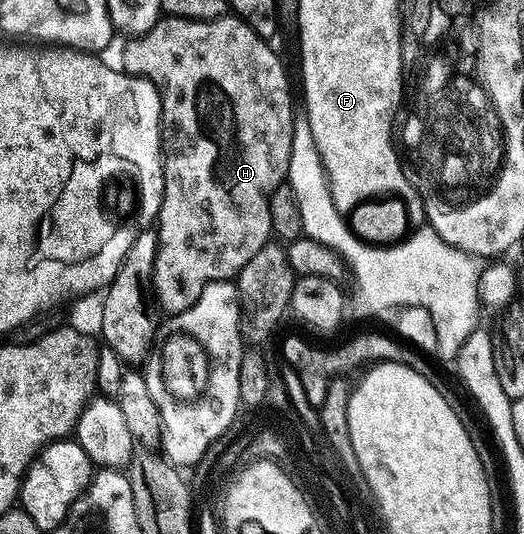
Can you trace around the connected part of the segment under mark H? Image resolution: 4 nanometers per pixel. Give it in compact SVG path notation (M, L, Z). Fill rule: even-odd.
M161 16L149 31L145 34L139 34L128 39L129 43L121 50L121 62L119 62L120 69L124 70L126 74L131 74L135 78L147 78L153 83L156 88L158 96L161 98L161 149L163 151L163 165L165 168L165 191L163 192L163 200L161 201L161 210L157 213L157 221L155 229L157 232L157 255L155 256L155 264L153 265L153 289L152 293L157 294L156 305L162 306L165 309L166 315L178 314L187 308L191 308L191 304L195 304L195 300L199 300L199 296L203 292L203 288L212 282L228 282L236 279L237 273L243 268L243 264L247 264L247 260L251 260L251 256L255 256L255 252L259 252L259 248L263 248L271 240L271 235L274 233L271 222L271 200L272 193L286 181L288 176L288 160L291 157L292 144L292 130L295 113L293 113L293 94L289 91L289 78L285 75L285 66L281 63L281 58L272 50L270 43L264 38L260 38L254 30L245 23L242 18L236 16L226 16L223 18L216 18L215 20L207 20L200 22L199 20L191 20L190 18L174 18L172 16Z

